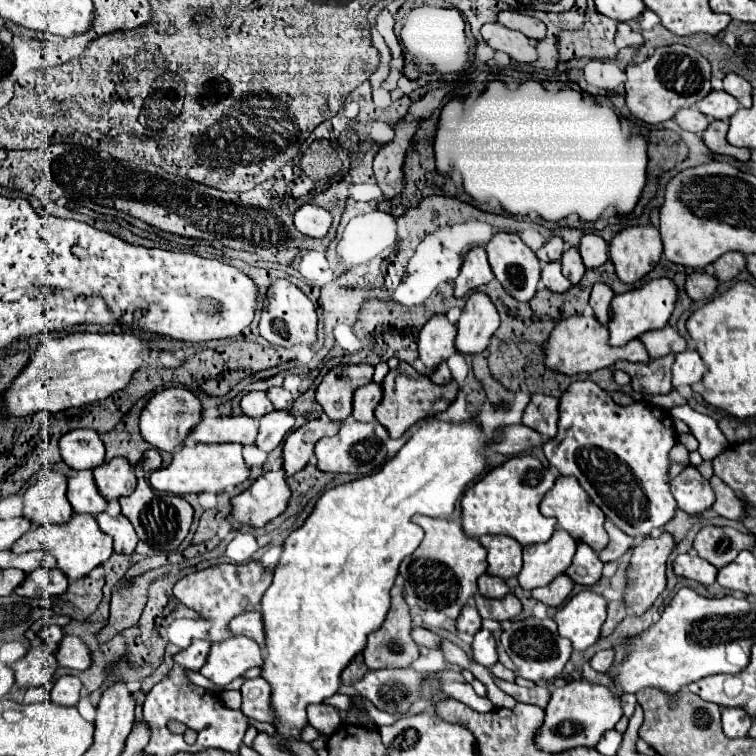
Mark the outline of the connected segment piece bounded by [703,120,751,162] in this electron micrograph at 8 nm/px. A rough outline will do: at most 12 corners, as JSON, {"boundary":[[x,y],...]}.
{"boundary":[[711,120],[703,134],[707,148],[715,154],[747,162],[749,148],[727,142],[727,120]]}

